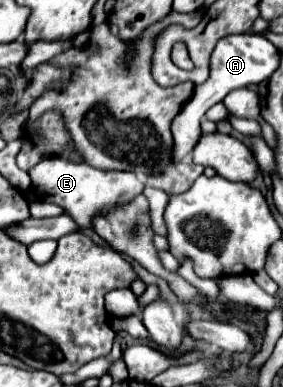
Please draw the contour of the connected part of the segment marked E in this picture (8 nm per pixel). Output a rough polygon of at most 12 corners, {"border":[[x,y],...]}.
{"border":[[40,161],[36,199],[62,205],[84,229],[144,189],[132,171]]}

